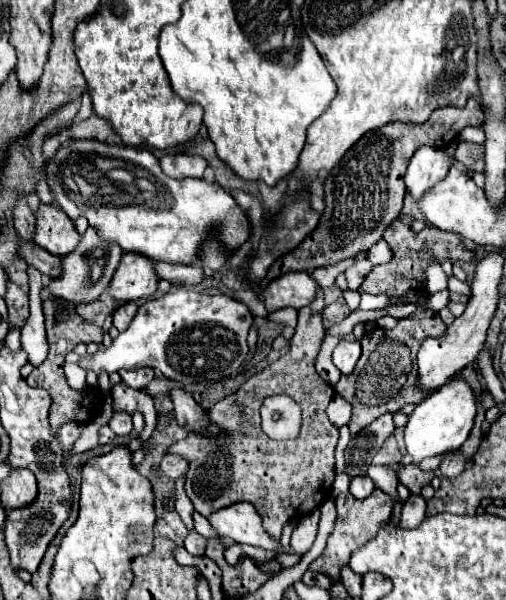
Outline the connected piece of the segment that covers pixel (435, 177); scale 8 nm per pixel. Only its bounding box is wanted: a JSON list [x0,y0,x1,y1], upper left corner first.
[404,147,452,197]

